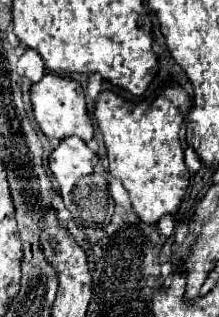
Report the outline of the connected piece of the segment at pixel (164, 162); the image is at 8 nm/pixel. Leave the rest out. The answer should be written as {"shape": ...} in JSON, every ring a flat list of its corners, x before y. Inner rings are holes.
{"shape":[[175,83,167,85,161,95,147,103,147,101,125,101,113,91,101,91,95,101,95,121,103,133,107,159,109,159,109,171,115,179,123,183,123,187,129,193,133,211,145,221,145,223,157,223,161,215,177,213,179,203,185,195,185,189,190,185,190,172,183,163,183,143,181,143,181,127,183,127,183,115,187,113,189,96,182,87]]}

